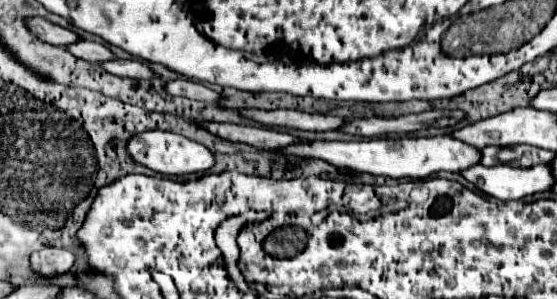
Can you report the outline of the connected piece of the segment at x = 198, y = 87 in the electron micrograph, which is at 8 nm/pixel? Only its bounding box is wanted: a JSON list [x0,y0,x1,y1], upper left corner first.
[165,80,221,102]

